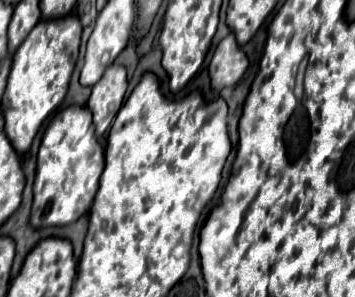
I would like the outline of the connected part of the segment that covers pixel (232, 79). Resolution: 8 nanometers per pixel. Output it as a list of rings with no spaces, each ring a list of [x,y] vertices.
[[[229,34],[227,38],[221,40],[217,46],[213,60],[209,64],[209,78],[211,78],[211,88],[213,90],[223,90],[227,86],[235,86],[245,70],[249,66],[249,60],[245,52],[237,46],[235,36]]]

